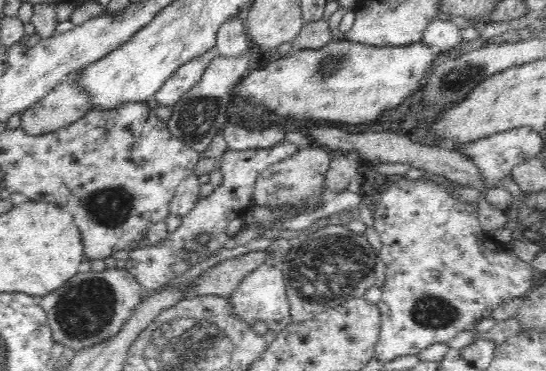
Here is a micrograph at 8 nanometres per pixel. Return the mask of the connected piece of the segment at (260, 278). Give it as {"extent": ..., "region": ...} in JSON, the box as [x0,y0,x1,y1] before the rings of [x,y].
{"extent":[230,262,290,324],"region":[[[265,262],[256,270],[253,270],[240,284],[237,290],[230,296],[230,312],[238,316],[247,324],[253,324],[255,320],[263,322],[279,323],[283,318],[290,316],[290,306],[287,300],[287,286],[282,269]]]}

